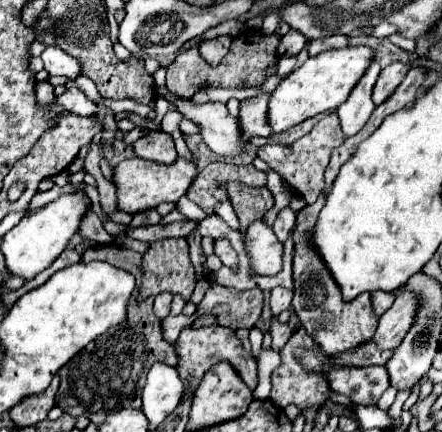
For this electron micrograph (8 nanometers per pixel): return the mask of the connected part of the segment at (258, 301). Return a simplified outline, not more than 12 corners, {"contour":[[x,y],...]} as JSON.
{"contour":[[215,285],[197,313],[217,325],[251,329],[263,311],[263,291]]}

